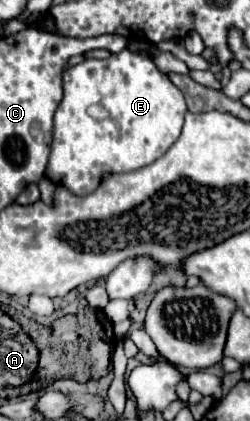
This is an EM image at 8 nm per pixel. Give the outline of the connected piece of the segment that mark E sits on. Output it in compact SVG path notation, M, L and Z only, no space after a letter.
M123 49L109 59L85 59L83 63L65 69L63 99L53 119L53 143L45 175L55 183L65 185L75 195L89 195L97 189L105 173L129 173L157 161L157 157L161 157L181 135L185 113L187 105L183 93L147 55Z

